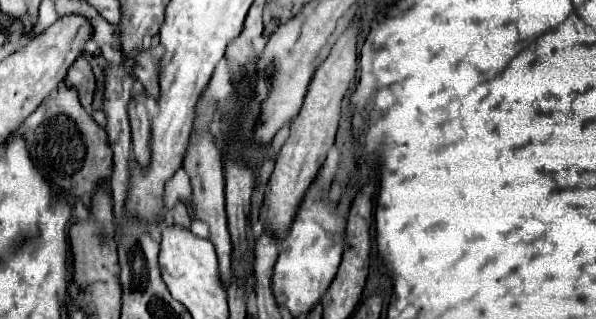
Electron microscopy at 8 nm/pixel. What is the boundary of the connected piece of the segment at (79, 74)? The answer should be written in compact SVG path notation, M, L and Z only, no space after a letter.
M79 56L71 68L67 70L67 78L65 78L65 84L77 88L79 92L79 100L81 100L81 106L91 114L91 100L93 100L93 92L95 92L95 78L93 78L93 72L91 72L91 66L89 62Z

